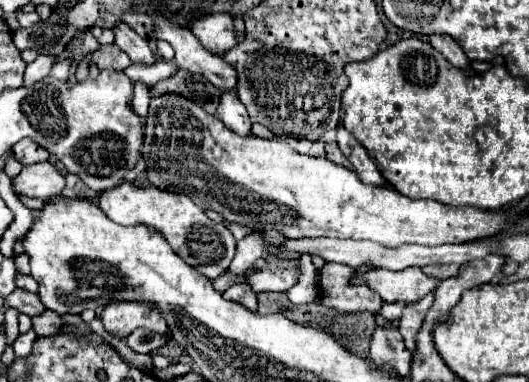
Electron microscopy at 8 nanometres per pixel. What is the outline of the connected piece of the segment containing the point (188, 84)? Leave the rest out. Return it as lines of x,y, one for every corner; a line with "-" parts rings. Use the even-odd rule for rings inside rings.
178,70
174,76
160,80
152,86
154,96
162,96
166,92
178,92
182,96
192,98
208,114
216,112
218,100
220,100
220,90
214,88
214,84
210,84
204,76
198,76
186,70

